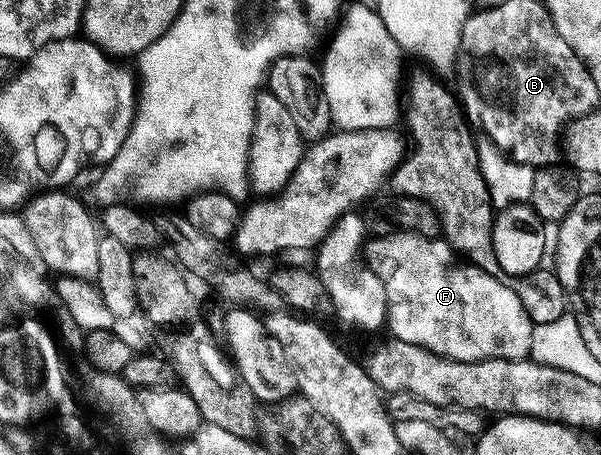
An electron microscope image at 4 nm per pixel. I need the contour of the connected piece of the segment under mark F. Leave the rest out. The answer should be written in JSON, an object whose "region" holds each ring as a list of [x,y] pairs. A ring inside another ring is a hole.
{"region":[[[394,232],[365,245],[366,264],[383,280],[387,296],[385,325],[391,328],[390,336],[394,340],[413,343],[439,357],[448,357],[450,361],[488,361],[494,357],[522,361],[530,354],[533,326],[525,307],[521,307],[521,299],[517,299],[506,280],[464,263],[446,239]]]}

